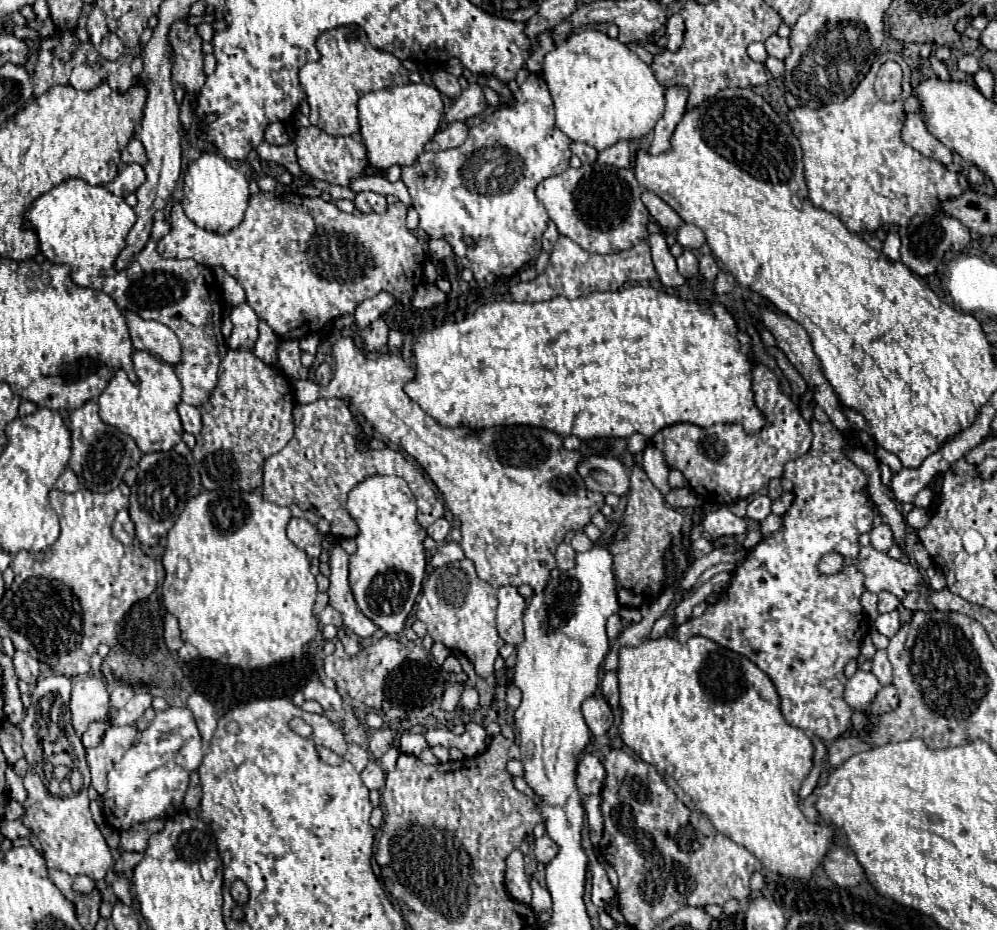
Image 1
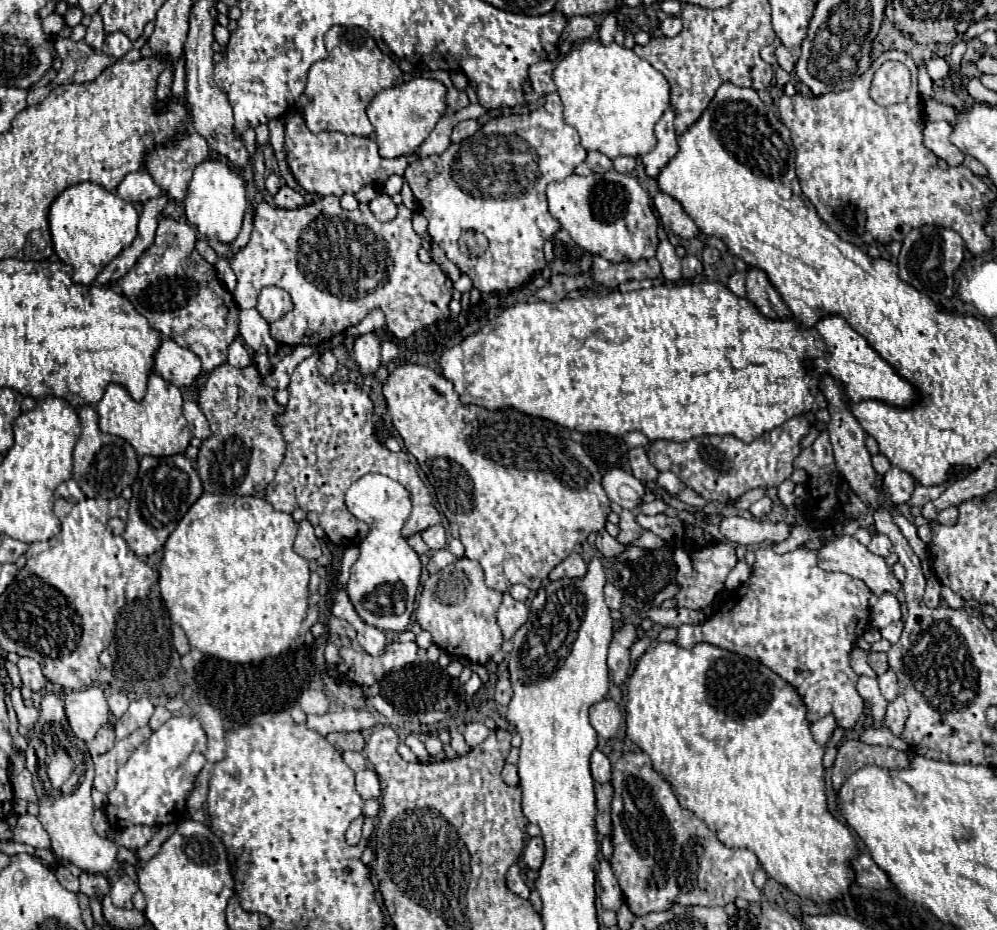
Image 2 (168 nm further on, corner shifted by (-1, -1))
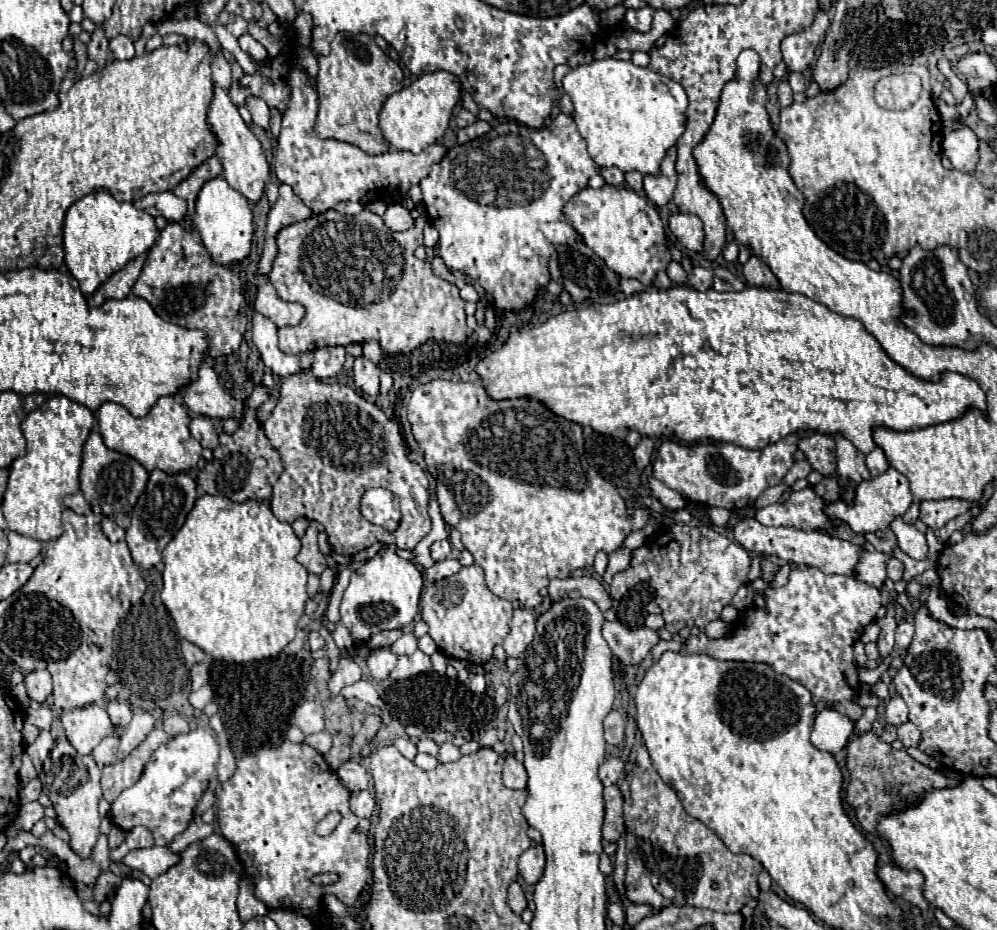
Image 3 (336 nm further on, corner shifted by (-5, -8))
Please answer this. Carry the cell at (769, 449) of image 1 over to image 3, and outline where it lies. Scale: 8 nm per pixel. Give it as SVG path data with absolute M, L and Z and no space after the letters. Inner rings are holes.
M787 435L765 449L743 449L735 443L679 443L663 439L653 461L653 477L677 491L683 499L703 503L707 507L741 509L755 503L755 499L773 485L779 485L793 465L799 437Z

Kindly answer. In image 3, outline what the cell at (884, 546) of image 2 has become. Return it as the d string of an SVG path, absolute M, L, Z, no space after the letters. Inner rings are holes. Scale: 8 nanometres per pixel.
M863 551L861 553L861 559L859 559L857 567L855 567L855 575L853 577L879 589L883 585L885 577L887 577L885 575L887 561L889 561L889 557L885 553L879 553L879 551L873 551L873 553Z

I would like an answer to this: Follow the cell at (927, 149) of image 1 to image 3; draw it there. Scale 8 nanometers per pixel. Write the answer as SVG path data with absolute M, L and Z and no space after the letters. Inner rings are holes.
M969 127L949 131L943 139L943 153L957 171L975 173L979 161L979 137Z

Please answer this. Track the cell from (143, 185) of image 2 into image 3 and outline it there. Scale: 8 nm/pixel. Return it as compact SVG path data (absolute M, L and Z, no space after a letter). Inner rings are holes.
M171 191L149 193L135 203L137 209L147 211L153 217L165 217L167 221L181 221L187 215L185 199L175 197Z

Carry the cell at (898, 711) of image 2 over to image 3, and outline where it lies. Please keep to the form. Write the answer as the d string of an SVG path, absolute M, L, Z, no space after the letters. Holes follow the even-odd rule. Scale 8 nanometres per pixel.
M903 723L897 727L897 737L905 747L917 747L921 741L921 733L913 723Z

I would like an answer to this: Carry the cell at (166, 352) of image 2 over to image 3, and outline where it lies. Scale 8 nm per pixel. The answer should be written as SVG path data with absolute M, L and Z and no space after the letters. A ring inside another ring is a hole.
M203 365L199 369L199 379L187 385L181 391L181 397L191 411L211 419L235 419L237 423L241 423L247 409L243 401L237 401L221 385L217 373L209 365Z

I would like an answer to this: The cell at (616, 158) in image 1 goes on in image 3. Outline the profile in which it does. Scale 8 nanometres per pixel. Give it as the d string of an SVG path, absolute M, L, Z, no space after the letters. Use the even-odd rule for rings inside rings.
M631 171L631 173L625 173L625 181L629 185L629 189L641 193L643 191L643 175L639 171Z

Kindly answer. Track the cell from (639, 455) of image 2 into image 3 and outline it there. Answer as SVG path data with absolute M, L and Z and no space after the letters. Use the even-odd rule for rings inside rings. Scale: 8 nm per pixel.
M643 435L641 443L635 447L635 465L639 467L639 471L643 471L651 463L653 449L655 449L655 439Z

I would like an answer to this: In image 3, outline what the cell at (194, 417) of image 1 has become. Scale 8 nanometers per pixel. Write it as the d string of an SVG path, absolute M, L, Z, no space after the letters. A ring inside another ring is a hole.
M195 417L191 421L191 435L207 449L215 449L219 445L219 435L217 435L217 429L213 425L213 421L209 417Z

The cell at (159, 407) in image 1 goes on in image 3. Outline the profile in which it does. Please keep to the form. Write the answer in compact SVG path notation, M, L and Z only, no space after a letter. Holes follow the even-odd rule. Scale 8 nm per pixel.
M161 397L157 405L149 411L149 415L141 419L131 417L131 413L123 405L103 403L101 409L97 411L97 421L103 443L113 451L137 459L149 473L155 469L165 471L169 475L187 473L197 465L203 451L199 441L195 441L189 433L191 419L187 411L173 397Z

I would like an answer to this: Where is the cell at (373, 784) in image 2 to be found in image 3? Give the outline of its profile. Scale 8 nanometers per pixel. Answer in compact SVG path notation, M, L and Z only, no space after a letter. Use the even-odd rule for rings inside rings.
M359 791L357 795L351 795L351 811L357 815L357 817L371 817L373 809L375 809L375 799L369 791Z

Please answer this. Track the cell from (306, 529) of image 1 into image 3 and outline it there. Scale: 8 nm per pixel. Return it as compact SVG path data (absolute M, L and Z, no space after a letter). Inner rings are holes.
M311 521L311 525L309 525L309 529L307 529L307 533L303 535L303 539L301 539L301 551L299 551L299 555L297 555L297 561L309 571L309 573L313 573L313 575L321 575L327 567L329 567L329 563L327 563L327 557L319 551L319 547L317 547L317 523L315 521Z

